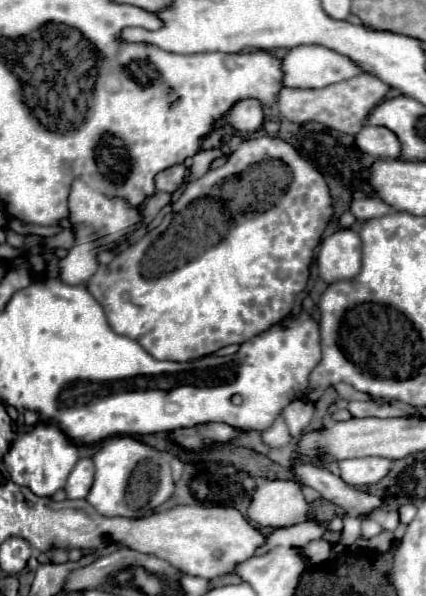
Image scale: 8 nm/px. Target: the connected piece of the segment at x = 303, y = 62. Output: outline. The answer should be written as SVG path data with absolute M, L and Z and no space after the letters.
M296 46L284 56L284 86L288 88L324 88L354 74L366 74L366 70L324 46Z

